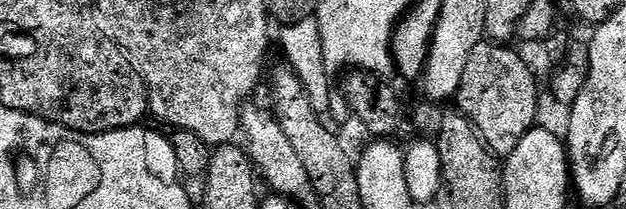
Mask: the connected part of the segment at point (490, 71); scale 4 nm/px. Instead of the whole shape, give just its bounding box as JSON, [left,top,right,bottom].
[454,41,539,157]

